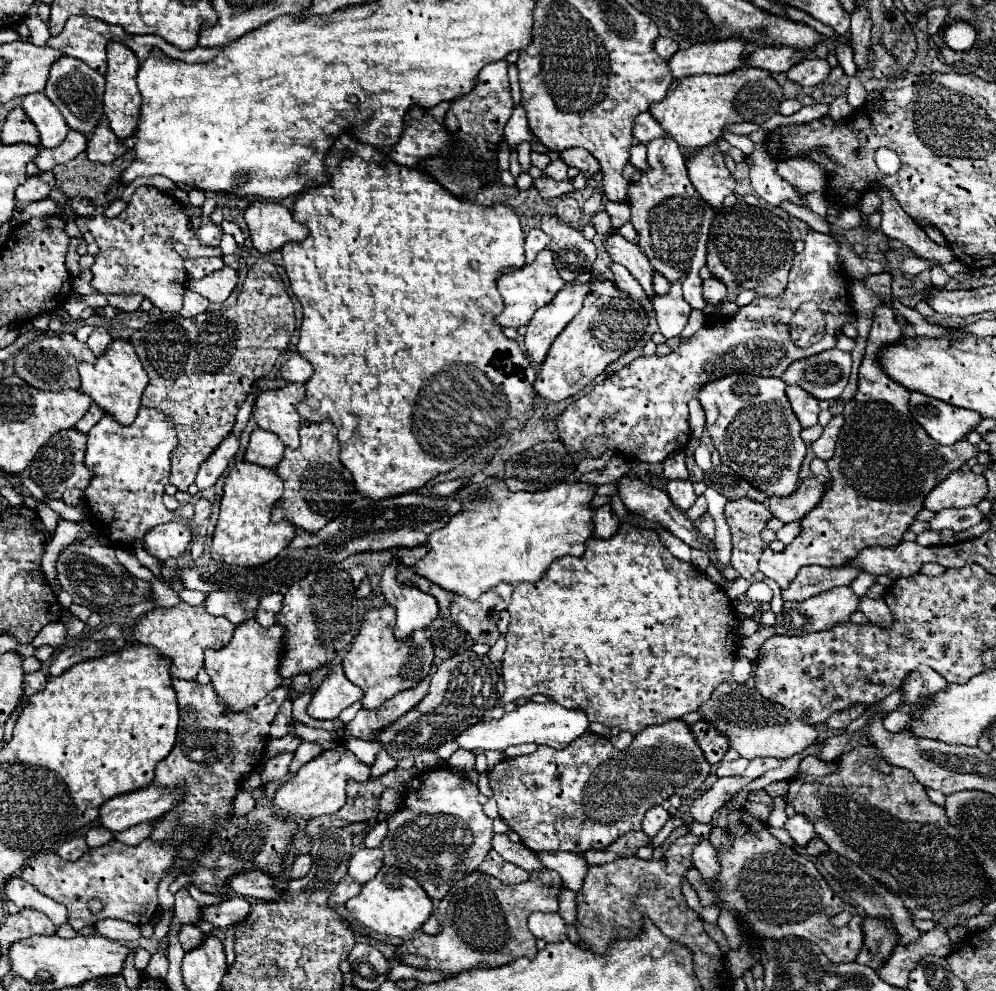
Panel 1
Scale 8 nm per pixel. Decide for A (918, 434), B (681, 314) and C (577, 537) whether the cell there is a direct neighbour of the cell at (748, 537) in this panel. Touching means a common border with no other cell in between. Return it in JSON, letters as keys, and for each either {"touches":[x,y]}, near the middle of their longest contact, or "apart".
{"A":{"touches":[759,558]},"B":"apart","C":"apart"}

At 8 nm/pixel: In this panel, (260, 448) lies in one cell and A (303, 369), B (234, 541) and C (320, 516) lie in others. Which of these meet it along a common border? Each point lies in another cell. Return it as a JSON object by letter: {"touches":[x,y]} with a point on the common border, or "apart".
{"A":"apart","B":{"touches":[258,464]},"C":{"touches":[280,458]}}

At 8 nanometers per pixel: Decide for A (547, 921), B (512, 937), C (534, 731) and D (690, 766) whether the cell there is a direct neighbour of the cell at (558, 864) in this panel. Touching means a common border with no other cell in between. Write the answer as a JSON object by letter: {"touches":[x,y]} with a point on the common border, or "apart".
{"A":"apart","B":{"touches":[557,874]},"C":"apart","D":{"touches":[560,851]}}

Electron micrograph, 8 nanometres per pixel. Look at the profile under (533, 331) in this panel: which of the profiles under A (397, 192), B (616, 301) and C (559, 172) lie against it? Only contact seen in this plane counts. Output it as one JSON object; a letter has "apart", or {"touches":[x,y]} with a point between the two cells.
{"A":{"touches":[528,358]},"B":{"touches":[567,324]},"C":"apart"}

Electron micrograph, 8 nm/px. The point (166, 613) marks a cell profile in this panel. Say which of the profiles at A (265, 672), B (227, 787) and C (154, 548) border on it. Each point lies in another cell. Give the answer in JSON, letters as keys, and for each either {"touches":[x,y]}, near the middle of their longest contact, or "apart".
{"A":{"touches":[218,648]},"B":{"touches":[183,679]},"C":"apart"}

